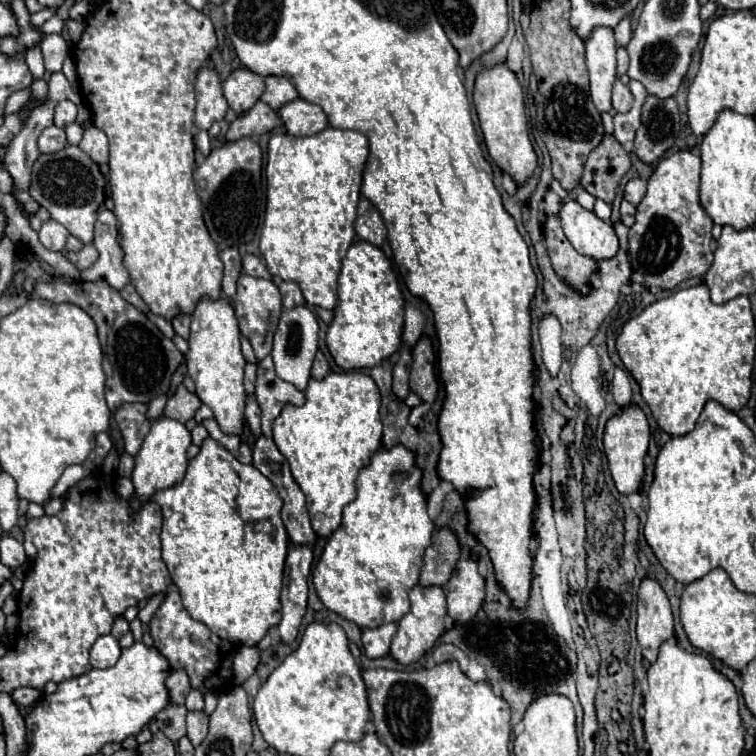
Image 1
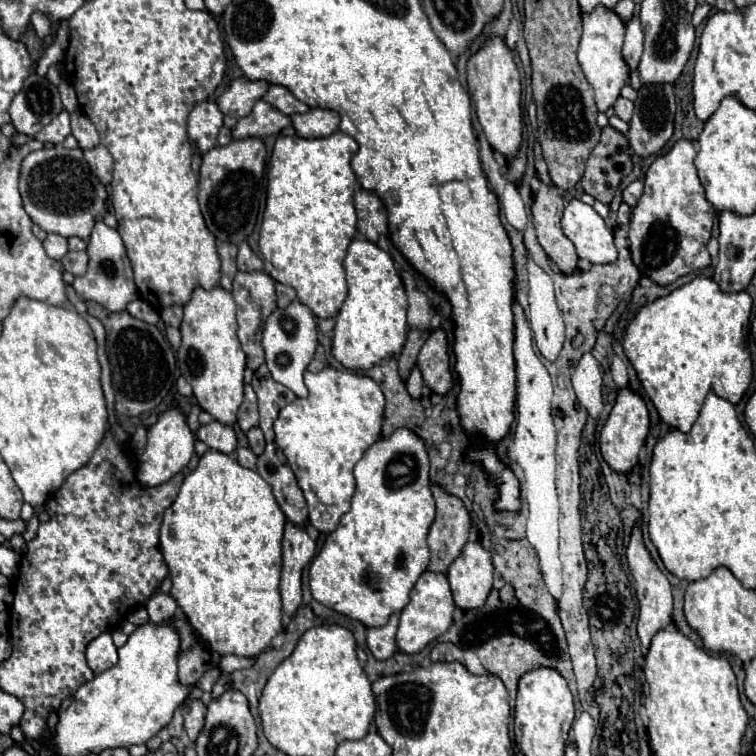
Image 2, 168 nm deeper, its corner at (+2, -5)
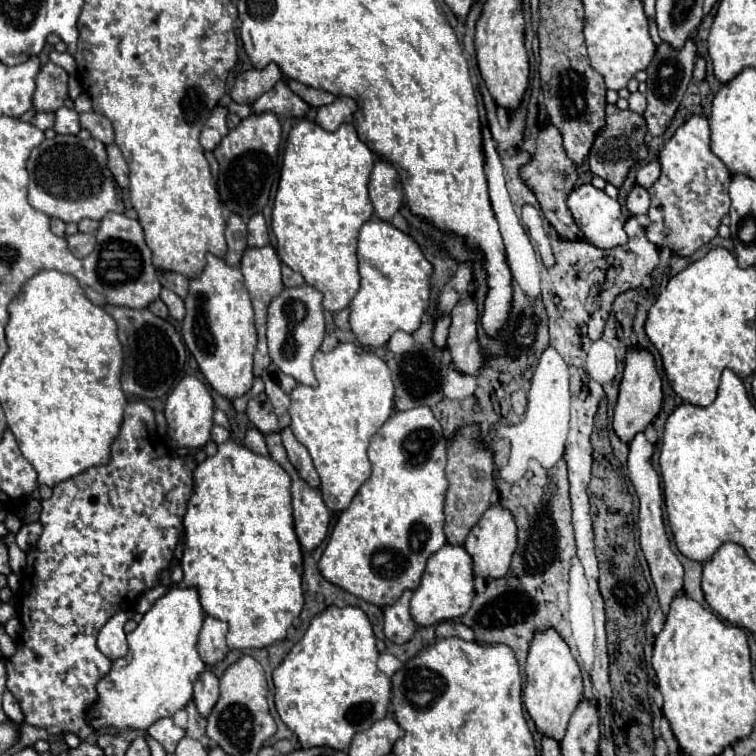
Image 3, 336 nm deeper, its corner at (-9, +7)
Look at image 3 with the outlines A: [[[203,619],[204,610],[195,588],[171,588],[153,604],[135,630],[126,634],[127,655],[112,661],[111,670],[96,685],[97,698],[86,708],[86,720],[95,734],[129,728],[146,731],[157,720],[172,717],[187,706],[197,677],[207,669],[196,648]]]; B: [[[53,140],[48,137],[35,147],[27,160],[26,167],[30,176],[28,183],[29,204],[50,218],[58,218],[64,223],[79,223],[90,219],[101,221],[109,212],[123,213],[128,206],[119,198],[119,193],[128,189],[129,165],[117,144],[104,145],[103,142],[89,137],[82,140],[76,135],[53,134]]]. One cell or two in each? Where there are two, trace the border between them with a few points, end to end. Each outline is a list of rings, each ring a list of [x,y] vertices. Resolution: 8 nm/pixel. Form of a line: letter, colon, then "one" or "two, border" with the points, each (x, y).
A: one
B: two, border (106, 145), (106, 165), (114, 182), (122, 190)

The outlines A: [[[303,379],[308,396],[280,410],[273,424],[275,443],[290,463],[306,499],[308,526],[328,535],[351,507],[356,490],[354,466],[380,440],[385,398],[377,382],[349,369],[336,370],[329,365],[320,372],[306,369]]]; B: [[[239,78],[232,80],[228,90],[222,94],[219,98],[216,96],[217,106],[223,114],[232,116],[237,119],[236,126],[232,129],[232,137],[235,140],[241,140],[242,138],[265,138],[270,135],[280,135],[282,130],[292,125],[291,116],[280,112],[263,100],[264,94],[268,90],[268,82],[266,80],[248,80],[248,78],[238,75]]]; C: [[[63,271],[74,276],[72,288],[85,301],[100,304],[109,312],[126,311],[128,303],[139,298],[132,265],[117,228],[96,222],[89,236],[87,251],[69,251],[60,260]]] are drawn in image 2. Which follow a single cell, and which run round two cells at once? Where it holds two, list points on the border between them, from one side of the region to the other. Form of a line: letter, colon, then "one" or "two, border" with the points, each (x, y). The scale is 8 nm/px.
A: one
B: two, border (262, 99), (246, 115), (237, 119)
C: two, border (87, 251), (87, 267), (83, 273), (74, 277)

